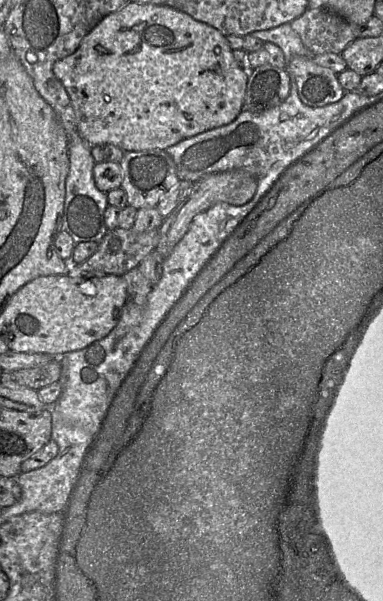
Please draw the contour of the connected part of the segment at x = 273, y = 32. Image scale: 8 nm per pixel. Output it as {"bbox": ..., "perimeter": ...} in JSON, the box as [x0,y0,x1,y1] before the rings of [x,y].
{"bbox":[251,23,315,68],"perimeter":[[[289,23],[280,25],[269,30],[255,31],[251,36],[260,39],[262,42],[270,42],[278,46],[285,58],[286,68],[290,60],[295,56],[312,57],[315,56],[304,46],[299,35],[292,29]]]}

